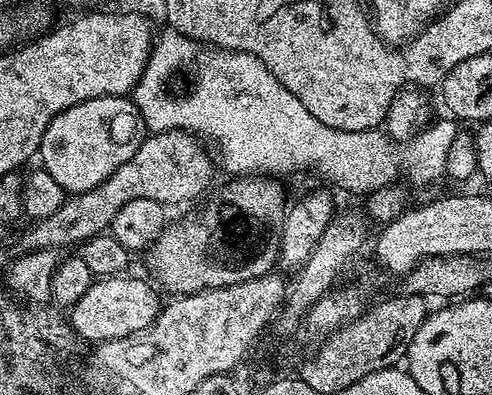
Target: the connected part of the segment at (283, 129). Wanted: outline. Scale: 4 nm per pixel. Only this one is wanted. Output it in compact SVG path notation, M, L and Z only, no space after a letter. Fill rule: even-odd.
M175 30L167 31L168 32L162 33L161 36L159 33L159 35L155 37L152 52L148 55L148 64L144 67L144 72L141 74L140 80L137 82L134 89L136 108L140 112L141 118L144 119L144 127L149 133L175 132L177 130L181 132L191 132L193 136L199 138L201 141L207 142L213 149L216 147L217 150L220 151L220 160L224 163L225 170L232 172L228 174L231 174L233 177L247 176L249 174L280 174L276 172L292 172L296 168L313 168L314 171L321 172L324 176L329 176L334 183L341 184L341 186L348 192L365 192L365 194L371 194L378 190L382 190L388 185L395 185L397 181L400 180L398 178L403 172L408 172L409 178L416 184L428 184L431 180L436 180L439 176L443 177L445 175L444 167L448 161L450 146L454 142L454 138L458 135L458 128L456 128L458 127L458 124L455 119L447 118L448 120L440 120L437 124L432 125L429 123L427 127L415 137L414 143L411 145L413 148L410 149L409 152L404 149L407 147L393 142L383 131L380 130L369 130L366 132L334 130L330 126L326 126L326 122L318 122L318 118L314 118L314 114L310 114L310 110L306 110L306 106L302 106L302 102L298 102L298 98L294 98L294 94L290 94L290 90L286 90L286 86L282 86L282 82L278 82L278 78L274 78L274 74L271 70L254 54L250 54L249 52L235 52L229 48L213 48L211 46L205 46L196 43L194 40L188 39L188 37L182 35L181 32ZM176 68L185 68L186 71L192 72L192 89L190 89L185 96L171 96L171 94L168 93L168 79L175 74Z

